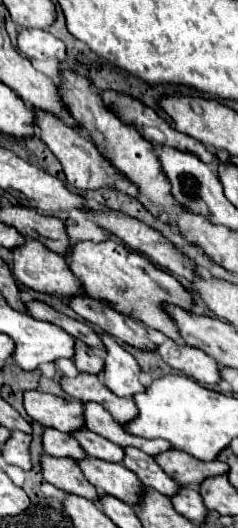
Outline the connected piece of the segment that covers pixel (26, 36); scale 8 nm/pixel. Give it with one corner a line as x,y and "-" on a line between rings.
42,29
18,31
18,49
30,59
66,61
66,47
52,33

